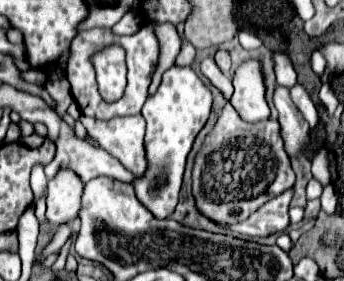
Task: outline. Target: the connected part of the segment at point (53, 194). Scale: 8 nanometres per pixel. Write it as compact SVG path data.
M70 168L58 170L58 174L48 182L48 196L46 196L46 220L50 224L72 222L80 210L80 198L84 192L84 182L70 172Z

